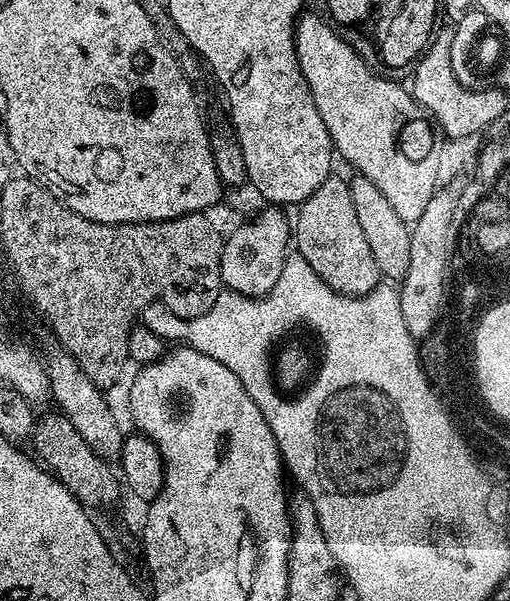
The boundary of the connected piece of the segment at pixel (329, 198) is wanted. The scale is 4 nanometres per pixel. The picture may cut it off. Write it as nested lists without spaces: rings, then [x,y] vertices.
[[[329,176],[325,182],[318,184],[318,188],[314,188],[310,197],[301,202],[295,211],[297,214],[296,218],[294,214],[294,250],[299,257],[306,260],[306,264],[310,264],[310,268],[314,268],[314,272],[318,272],[318,276],[322,276],[322,280],[326,280],[326,284],[330,284],[330,288],[334,288],[339,294],[347,294],[349,298],[358,298],[381,285],[382,275],[375,264],[373,253],[370,252],[365,233],[358,224],[349,179],[336,177]]]

